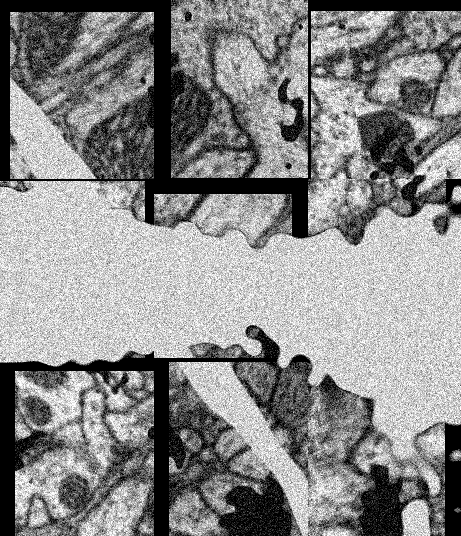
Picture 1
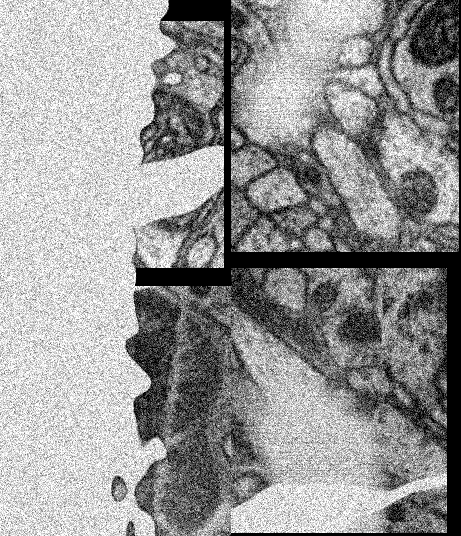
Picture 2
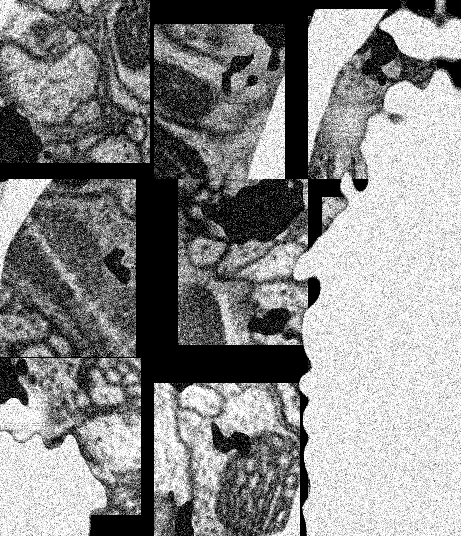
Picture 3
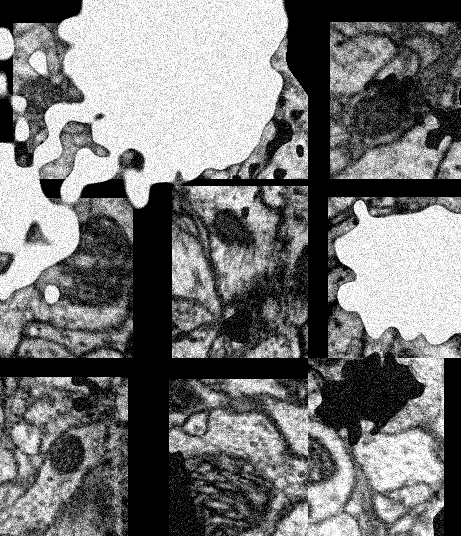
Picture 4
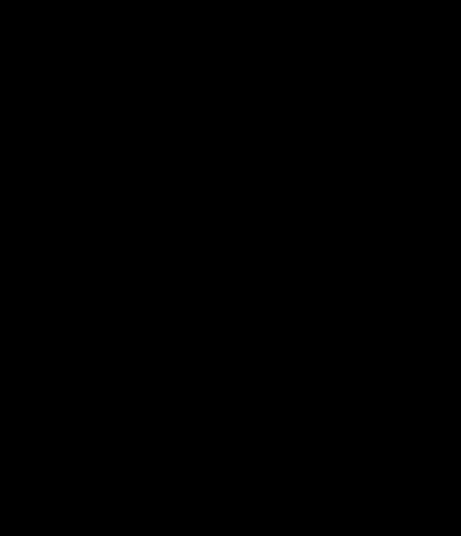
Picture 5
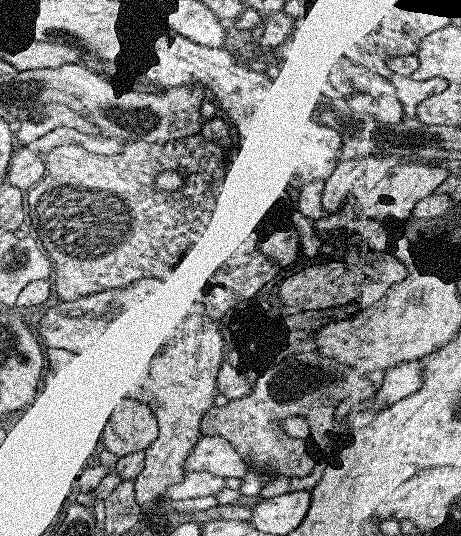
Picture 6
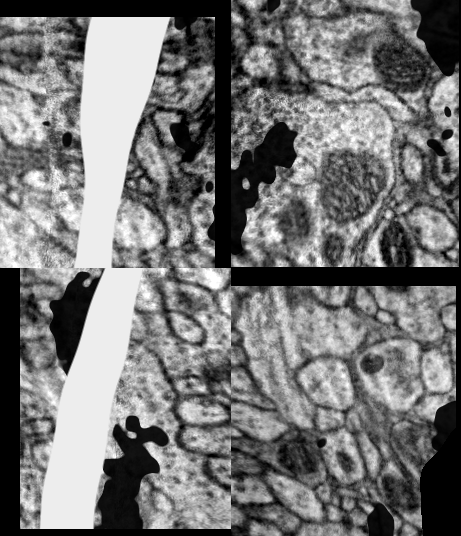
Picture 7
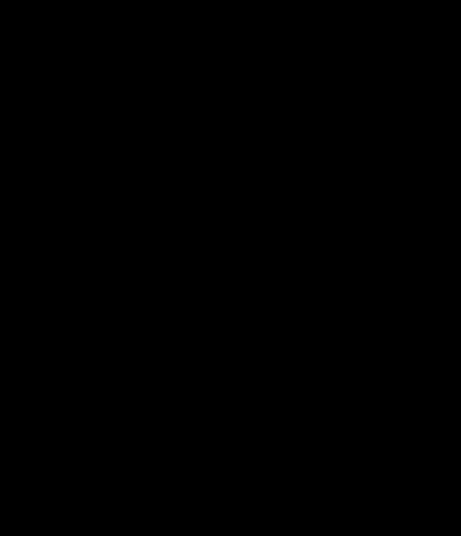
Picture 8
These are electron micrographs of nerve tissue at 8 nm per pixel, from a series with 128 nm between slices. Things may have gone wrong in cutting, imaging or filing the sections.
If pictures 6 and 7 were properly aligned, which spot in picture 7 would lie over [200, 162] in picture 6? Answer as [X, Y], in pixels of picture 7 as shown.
[254, 104]

